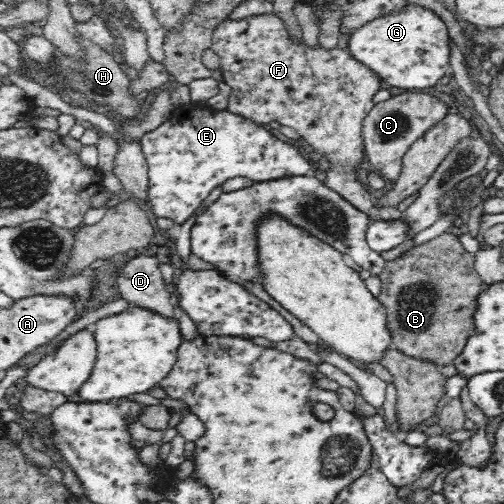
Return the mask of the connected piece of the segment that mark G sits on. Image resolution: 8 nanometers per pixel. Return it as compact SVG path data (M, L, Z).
M407 3L398 10L383 11L351 31L348 47L358 60L382 74L385 85L407 90L433 86L451 72L450 44L452 39L440 14L422 4Z

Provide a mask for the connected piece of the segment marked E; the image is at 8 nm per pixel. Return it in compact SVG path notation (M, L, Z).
M191 101L180 105L169 120L144 134L138 143L149 170L151 211L157 218L167 217L178 225L182 225L194 213L213 189L221 187L227 180L241 176L256 183L283 178L283 175L310 172L310 164L302 157L300 151L271 134L267 126L228 109L214 109L206 101Z

